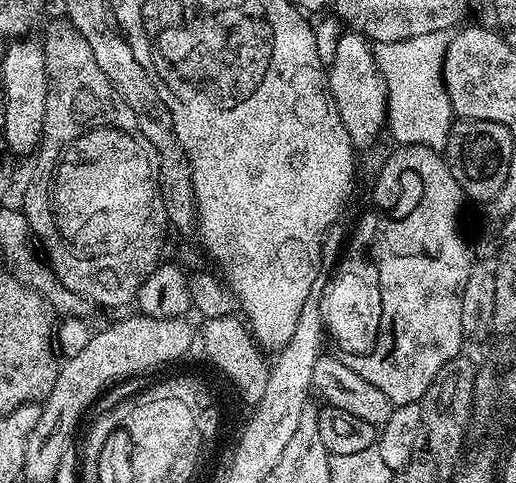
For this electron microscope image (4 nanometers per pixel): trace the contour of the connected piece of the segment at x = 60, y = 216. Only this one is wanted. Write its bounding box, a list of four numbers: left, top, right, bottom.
[20,65,168,307]

